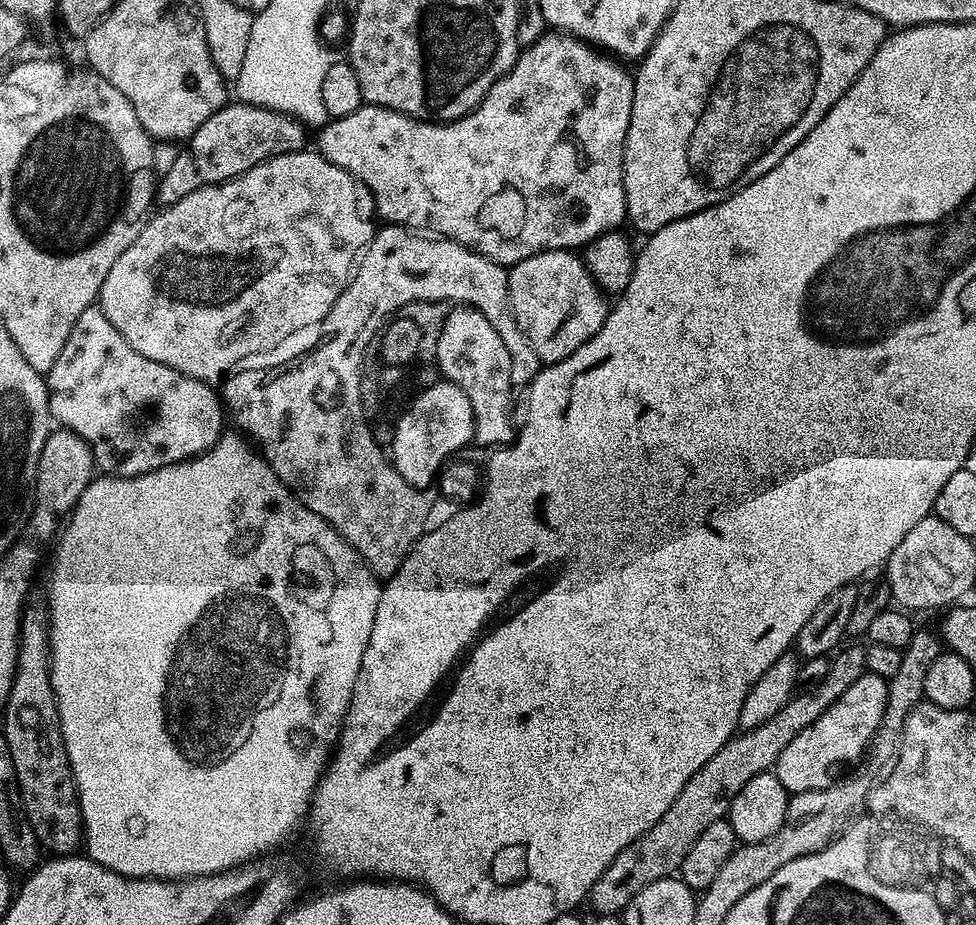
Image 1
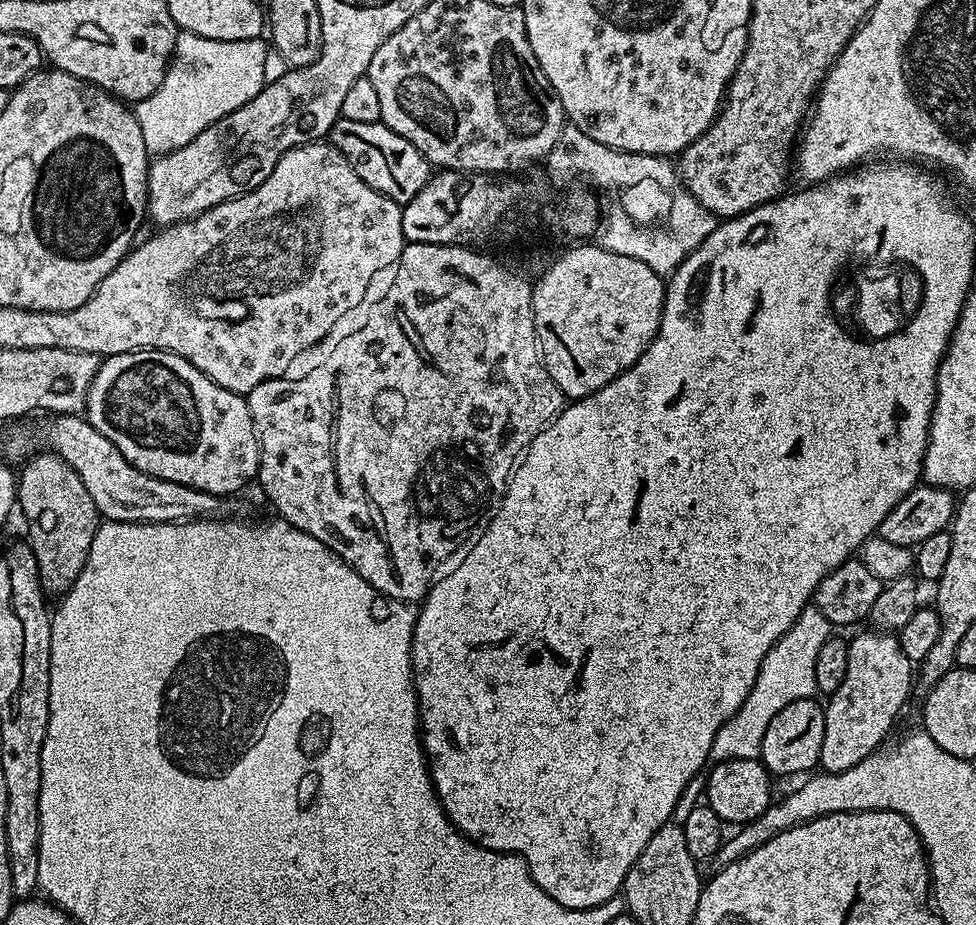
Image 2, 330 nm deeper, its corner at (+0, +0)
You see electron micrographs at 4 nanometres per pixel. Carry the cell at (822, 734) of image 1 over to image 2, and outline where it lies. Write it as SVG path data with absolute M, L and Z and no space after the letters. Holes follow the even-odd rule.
M879 630L860 632L848 640L848 665L846 678L842 678L842 686L827 697L824 717L826 718L826 734L822 738L822 754L819 767L825 772L841 772L850 770L850 766L858 766L871 752L876 751L889 739L888 731L892 723L900 716L908 695L914 688L914 662L902 654L902 646L895 635Z

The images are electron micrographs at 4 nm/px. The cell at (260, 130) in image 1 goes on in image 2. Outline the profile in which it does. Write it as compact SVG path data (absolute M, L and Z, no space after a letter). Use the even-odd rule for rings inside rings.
M343 118L334 122L330 133L332 147L344 155L346 162L374 190L386 194L395 204L405 205L410 203L414 194L426 186L430 175L428 159L420 153L402 134L394 134L384 123L371 124L370 122L350 122Z

